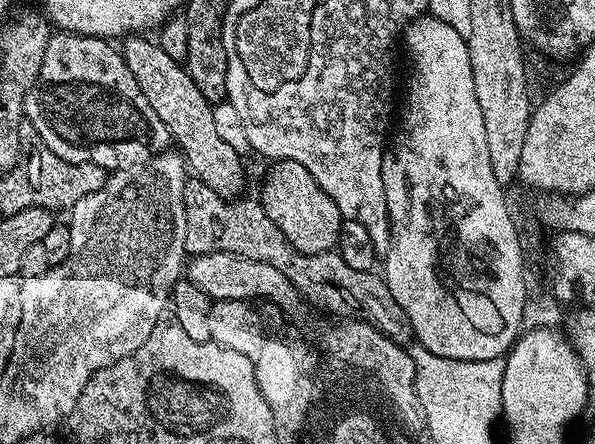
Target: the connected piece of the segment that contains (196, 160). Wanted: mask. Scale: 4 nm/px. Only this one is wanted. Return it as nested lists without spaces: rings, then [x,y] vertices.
[[[133,34],[123,41],[122,51],[126,66],[130,66],[130,74],[138,82],[142,94],[154,106],[154,114],[166,122],[173,141],[182,149],[182,155],[190,169],[191,175],[197,180],[206,182],[210,190],[219,196],[236,198],[244,188],[244,164],[241,153],[229,146],[218,135],[214,123],[213,105],[202,98],[202,90],[194,86],[194,78],[190,78],[187,67],[180,64],[160,44],[155,44],[144,34]]]

